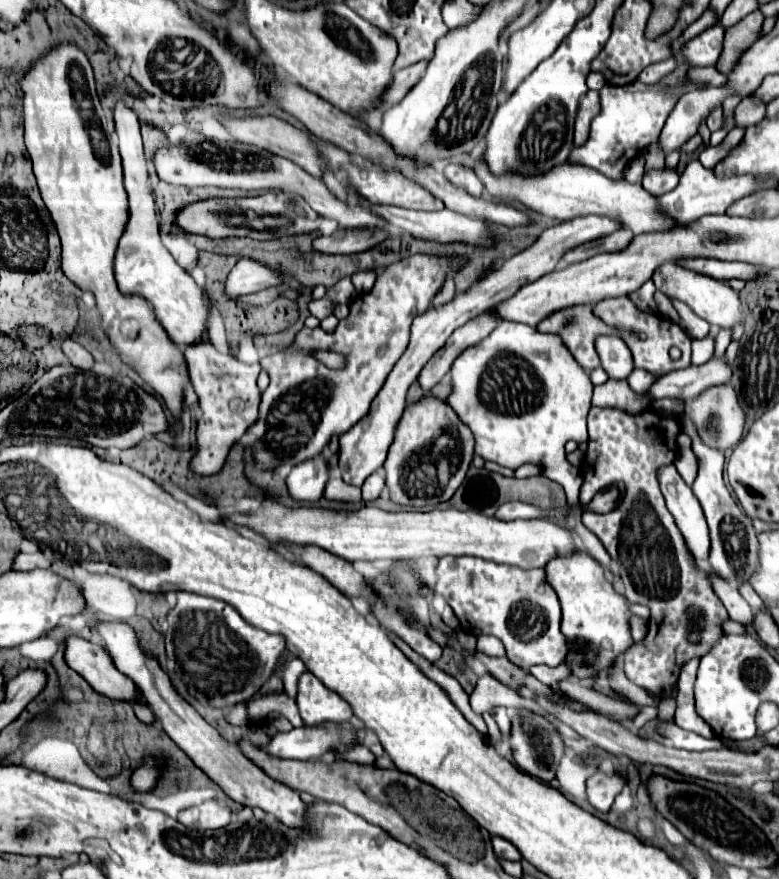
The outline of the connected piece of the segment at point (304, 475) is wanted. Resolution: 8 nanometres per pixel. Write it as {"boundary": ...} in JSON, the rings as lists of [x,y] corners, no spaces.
{"boundary":[[[320,458],[302,462],[292,468],[292,472],[286,478],[288,494],[294,502],[318,502],[324,494],[324,486],[328,480],[328,466]]]}

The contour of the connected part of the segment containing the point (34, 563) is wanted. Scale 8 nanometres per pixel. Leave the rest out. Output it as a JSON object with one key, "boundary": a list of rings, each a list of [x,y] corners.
{"boundary":[[[38,550],[32,554],[24,554],[24,552],[16,554],[12,570],[34,570],[34,568],[48,568],[48,566],[50,566],[50,560]]]}

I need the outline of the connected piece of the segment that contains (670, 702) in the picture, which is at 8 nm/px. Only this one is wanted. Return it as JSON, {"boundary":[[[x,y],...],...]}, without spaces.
{"boundary":[[[674,698],[660,700],[658,708],[660,708],[660,714],[658,714],[660,720],[666,720],[666,722],[672,722],[674,720],[674,712],[676,712],[676,700]]]}

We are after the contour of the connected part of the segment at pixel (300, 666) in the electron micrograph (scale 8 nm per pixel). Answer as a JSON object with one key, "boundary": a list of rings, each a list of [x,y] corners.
{"boundary":[[[296,656],[288,658],[286,664],[284,664],[282,668],[278,668],[278,676],[282,678],[284,690],[286,690],[286,694],[288,694],[290,698],[296,698],[296,682],[298,682],[298,678],[300,678],[300,674],[302,674],[304,670],[306,670],[304,662],[302,662],[300,658],[296,658]]]}

